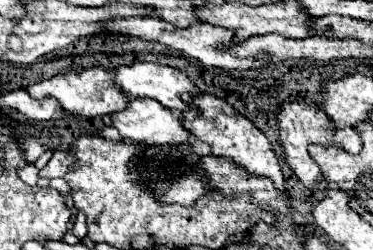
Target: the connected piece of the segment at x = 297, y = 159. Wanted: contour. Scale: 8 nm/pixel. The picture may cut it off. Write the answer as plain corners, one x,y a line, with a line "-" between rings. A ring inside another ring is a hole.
284,101
278,111
276,111
276,123
278,123
278,131
280,131
280,145
284,147
284,155
286,161
290,165
290,169
294,171
294,175
306,185
306,187
316,187
320,183
320,169
318,163
310,157
308,153
308,145
310,143
320,143
320,145
332,145
332,135
334,135
334,127
330,127
330,121
326,117
326,113
322,113
318,107
308,105
304,101

